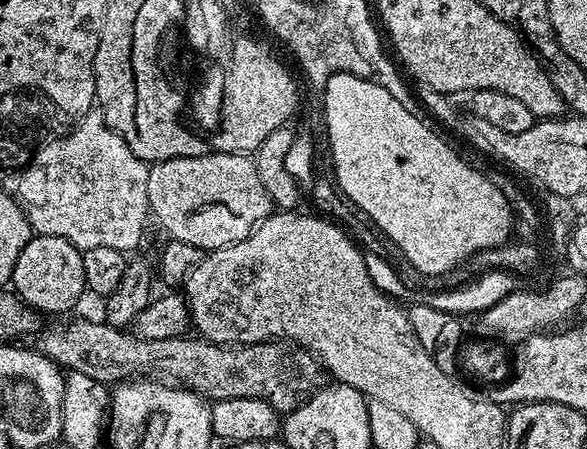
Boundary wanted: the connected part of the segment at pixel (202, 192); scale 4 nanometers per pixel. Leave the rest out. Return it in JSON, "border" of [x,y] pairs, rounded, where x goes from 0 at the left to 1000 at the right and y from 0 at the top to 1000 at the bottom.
{"border":[[[346,343],[257,363],[252,374],[252,465],[257,483],[273,492],[288,532],[317,535],[317,543],[330,543],[330,552],[359,561],[419,535],[465,474],[467,461],[463,439],[440,392],[434,359],[422,343]]]}

